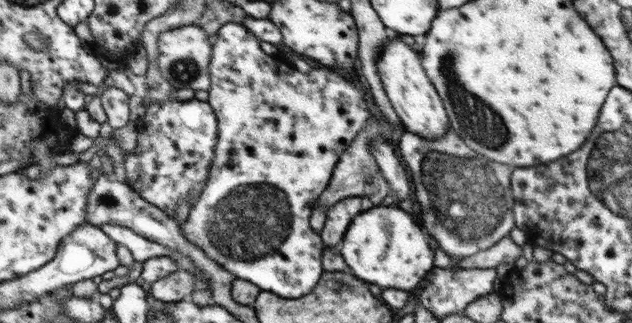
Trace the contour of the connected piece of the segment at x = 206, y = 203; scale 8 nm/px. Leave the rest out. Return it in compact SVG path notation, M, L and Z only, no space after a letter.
M226 23L216 34L207 99L217 118L215 159L204 191L179 227L189 242L237 278L279 297L297 299L313 291L323 273L321 259L325 245L309 226L311 211L341 154L370 118L369 103L355 79L333 68L317 64L311 71L299 71L283 54L267 55L260 47L260 39L243 24Z

